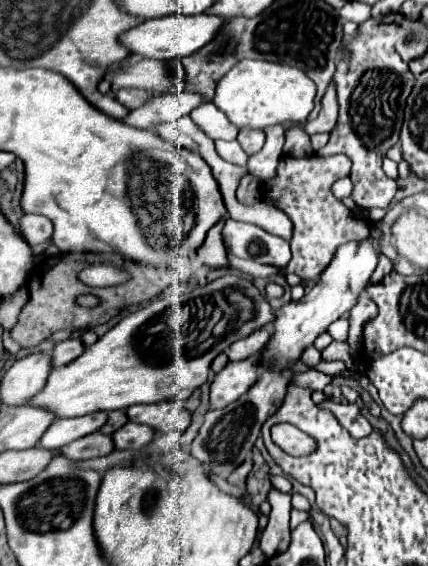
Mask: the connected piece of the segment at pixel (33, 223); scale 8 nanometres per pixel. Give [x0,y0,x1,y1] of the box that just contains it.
[20,213,52,245]

